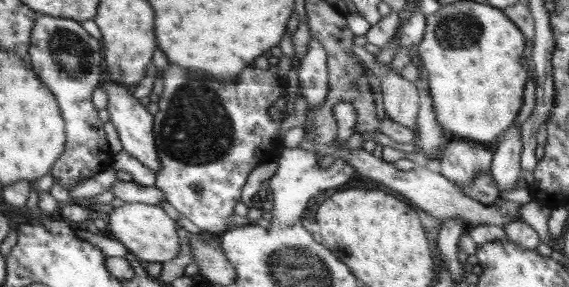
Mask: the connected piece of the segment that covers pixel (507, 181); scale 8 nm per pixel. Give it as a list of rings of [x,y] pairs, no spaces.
[[[514,123],[499,139],[498,148],[493,154],[490,173],[497,182],[498,190],[516,190],[516,180],[520,176],[520,154],[522,150],[522,127]]]

